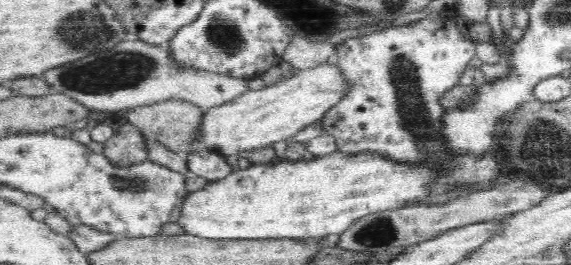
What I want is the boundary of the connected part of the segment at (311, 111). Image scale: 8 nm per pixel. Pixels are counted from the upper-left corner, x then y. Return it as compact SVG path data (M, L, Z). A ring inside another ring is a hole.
M331 60L322 63L322 65L316 65L312 69L295 70L276 84L265 86L260 90L249 89L235 100L209 109L200 122L197 141L198 143L204 143L205 149L216 151L222 156L268 147L268 145L273 145L280 139L287 139L296 135L304 127L321 120L324 114L333 105L336 105L348 90L348 84L345 82L341 71Z

